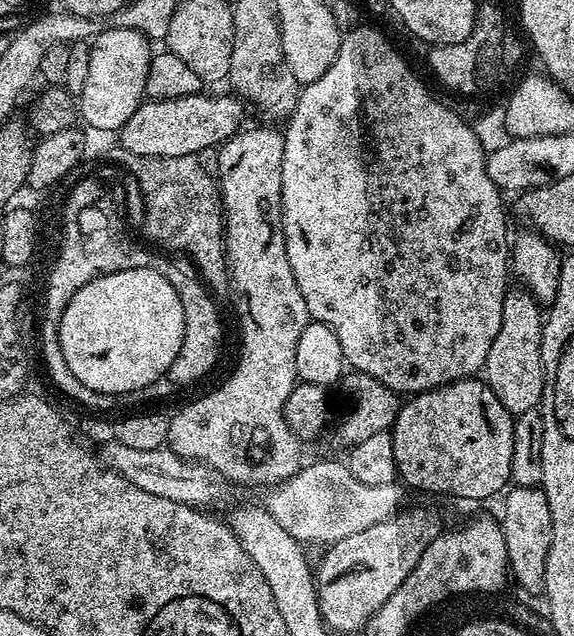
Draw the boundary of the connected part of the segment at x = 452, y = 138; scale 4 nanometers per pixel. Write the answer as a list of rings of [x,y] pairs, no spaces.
[[[357,26],[343,35],[340,42],[340,51],[336,54],[336,62],[332,62],[332,66],[328,66],[328,71],[321,78],[316,78],[316,82],[305,85],[299,91],[298,100],[294,104],[294,111],[288,117],[290,125],[284,128],[286,141],[284,142],[284,162],[282,163],[282,229],[284,230],[288,262],[292,266],[292,274],[296,278],[296,286],[300,286],[300,294],[304,294],[304,302],[310,311],[311,321],[328,326],[336,334],[336,338],[340,342],[343,361],[353,371],[376,377],[381,384],[388,386],[396,393],[417,394],[426,392],[430,388],[439,388],[442,384],[451,384],[453,380],[465,380],[481,373],[485,369],[488,350],[492,350],[492,341],[495,340],[496,334],[500,330],[502,307],[508,291],[508,285],[506,285],[506,272],[508,276],[508,236],[506,240],[506,212],[502,209],[504,196],[494,185],[492,178],[488,178],[486,170],[488,153],[483,148],[478,135],[474,133],[473,127],[467,121],[460,119],[445,103],[441,104],[440,101],[433,100],[430,97],[429,90],[418,81],[417,74],[406,65],[405,58],[376,29],[364,27]]]

